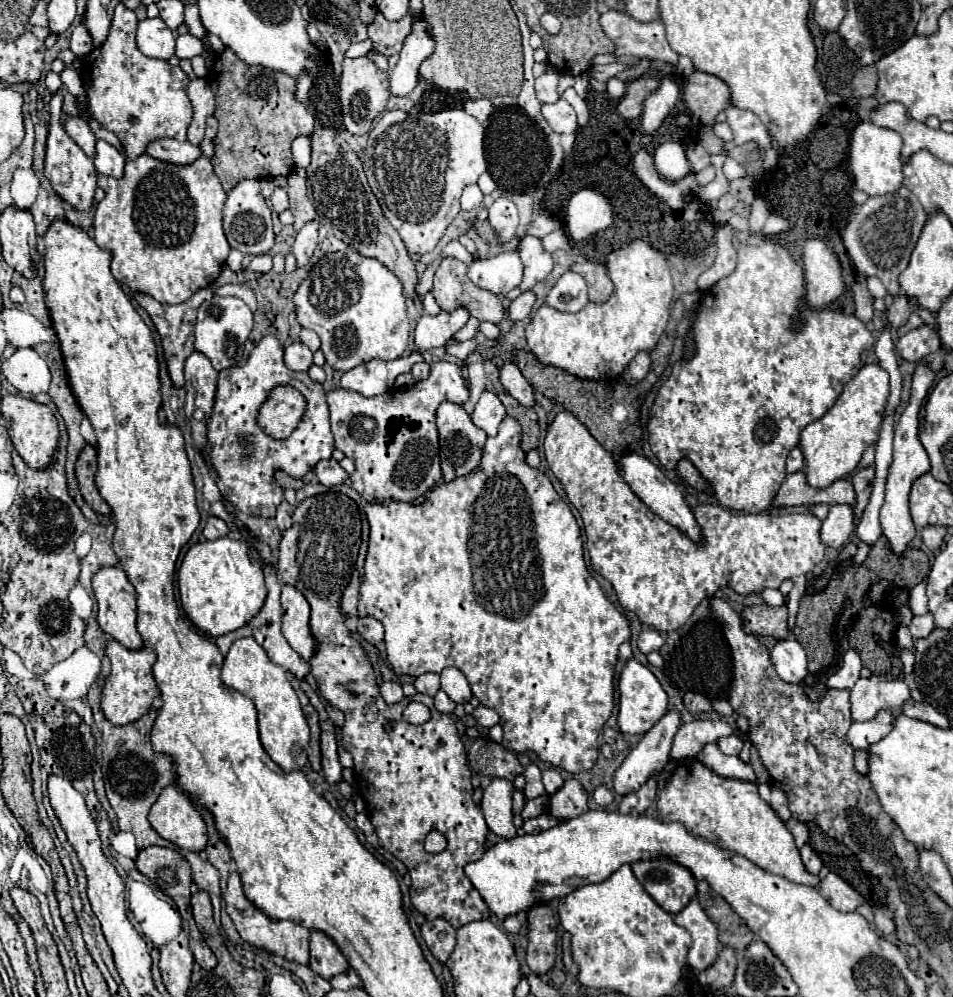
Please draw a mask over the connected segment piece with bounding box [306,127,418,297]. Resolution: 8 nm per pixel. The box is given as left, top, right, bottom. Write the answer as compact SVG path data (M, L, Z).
M318 127L312 135L312 161L306 167L308 175L308 197L318 213L318 219L330 225L332 233L342 239L348 247L356 249L364 257L374 257L382 261L404 285L406 297L414 297L414 285L418 283L414 265L408 257L408 251L396 233L396 229L384 217L372 189L368 187L362 163L358 155L340 139L332 129Z

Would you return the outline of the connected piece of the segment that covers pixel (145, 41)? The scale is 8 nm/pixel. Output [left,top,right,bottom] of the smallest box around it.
[136,19,176,59]

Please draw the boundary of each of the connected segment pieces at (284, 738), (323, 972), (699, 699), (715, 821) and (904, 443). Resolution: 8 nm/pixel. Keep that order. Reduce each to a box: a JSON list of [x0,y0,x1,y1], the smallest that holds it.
[[222,637,310,771],[310,931,348,979],[684,691,712,713],[658,759,820,887],[880,367,934,557]]

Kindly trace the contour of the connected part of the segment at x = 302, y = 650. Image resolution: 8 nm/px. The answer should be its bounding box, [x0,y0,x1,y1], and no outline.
[282,585,318,661]

